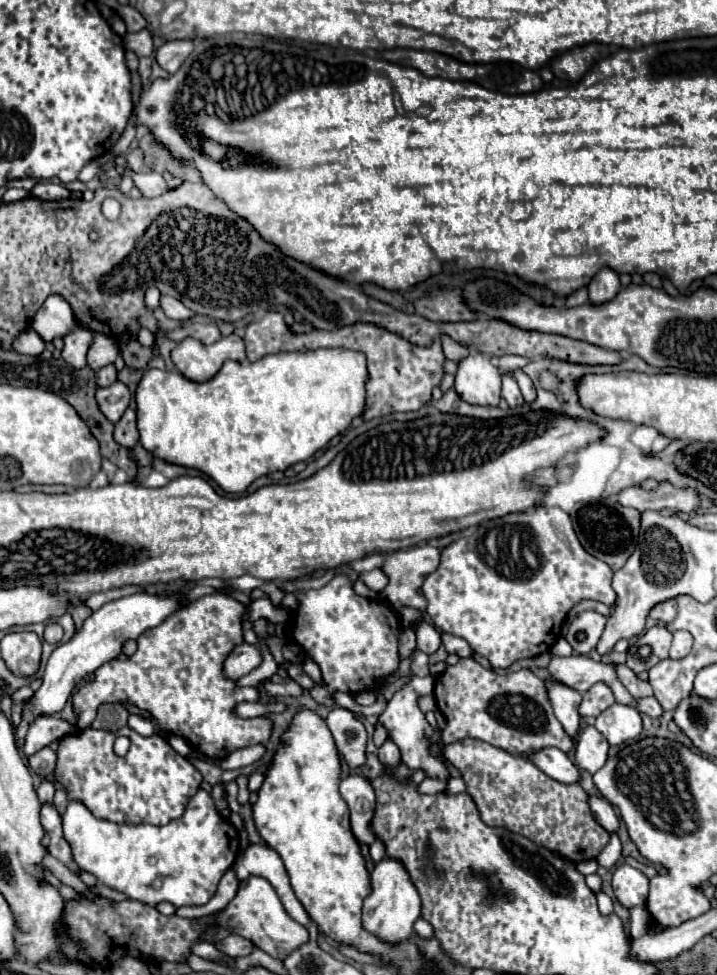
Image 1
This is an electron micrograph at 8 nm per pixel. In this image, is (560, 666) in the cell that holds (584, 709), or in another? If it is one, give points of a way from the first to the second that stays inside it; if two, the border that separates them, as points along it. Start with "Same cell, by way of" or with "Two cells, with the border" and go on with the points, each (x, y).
Two cells, with the border (582, 694), (585, 693), (585, 691), (588, 691), (593, 685), (595, 685), (595, 683), (605, 682), (613, 690), (613, 695), (616, 697), (616, 702)

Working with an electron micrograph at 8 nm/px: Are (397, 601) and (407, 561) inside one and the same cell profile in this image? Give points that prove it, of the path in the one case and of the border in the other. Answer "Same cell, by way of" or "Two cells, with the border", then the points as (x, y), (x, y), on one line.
Same cell, by way of (394, 590)

